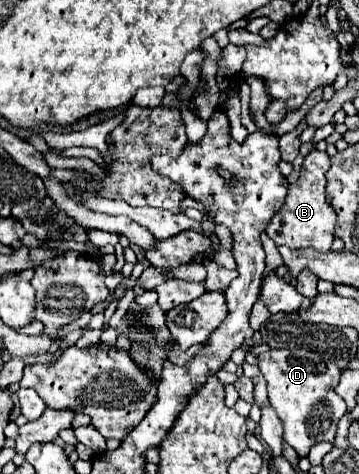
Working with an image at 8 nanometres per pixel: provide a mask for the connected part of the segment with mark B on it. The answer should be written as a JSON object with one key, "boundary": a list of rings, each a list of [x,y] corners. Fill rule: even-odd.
{"boundary":[[[312,150],[302,164],[300,176],[296,182],[288,184],[288,194],[284,206],[272,216],[266,234],[280,246],[288,248],[316,248],[320,252],[328,252],[334,240],[334,226],[336,226],[336,212],[326,198],[326,170],[330,168],[330,158],[326,152]]]}

